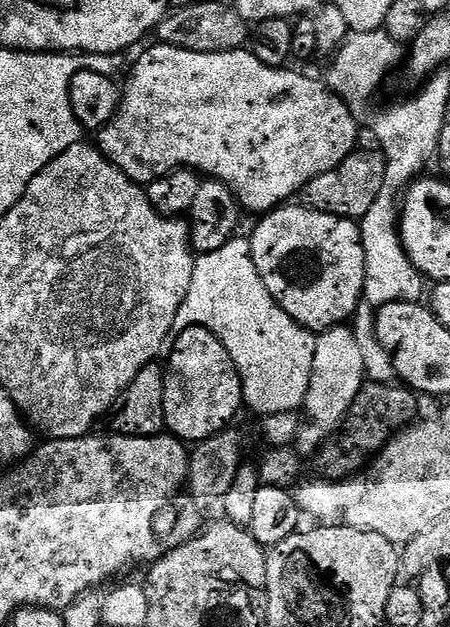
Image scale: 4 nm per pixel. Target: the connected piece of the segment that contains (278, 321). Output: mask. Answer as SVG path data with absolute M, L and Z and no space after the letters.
M236 237L221 245L221 249L213 249L213 253L196 258L193 281L189 281L189 293L185 293L181 309L177 309L173 332L190 327L209 329L209 333L216 335L225 345L243 382L243 402L248 408L251 406L259 417L295 413L306 404L309 377L313 373L316 336L306 331L300 323L295 323L293 317L289 317L289 313L285 313L285 309L273 301L269 289L265 289L265 281L261 281L257 273L257 265L253 265L250 238Z

